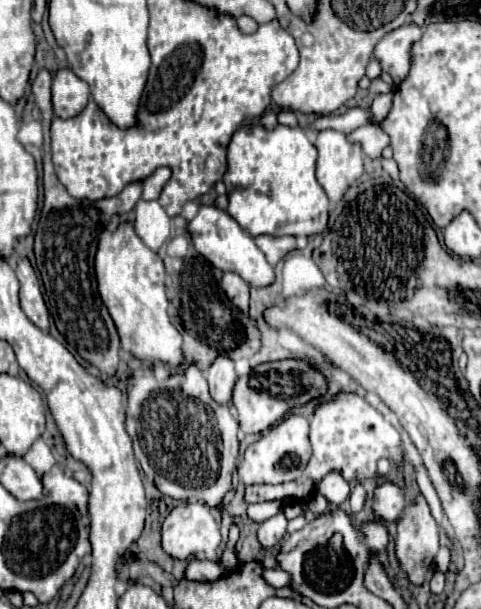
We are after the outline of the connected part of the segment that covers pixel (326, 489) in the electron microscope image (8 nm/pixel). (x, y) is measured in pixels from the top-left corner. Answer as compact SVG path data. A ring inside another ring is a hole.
M332 470L330 474L326 474L320 480L316 492L320 492L322 496L326 496L326 500L332 506L340 506L348 498L348 494L350 494L350 484L344 480L344 476L342 476L340 470Z

